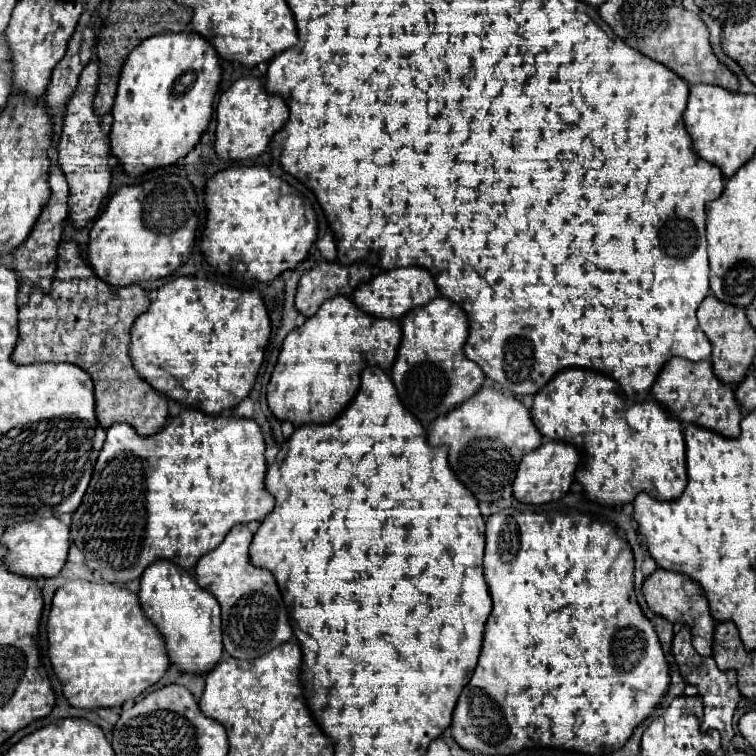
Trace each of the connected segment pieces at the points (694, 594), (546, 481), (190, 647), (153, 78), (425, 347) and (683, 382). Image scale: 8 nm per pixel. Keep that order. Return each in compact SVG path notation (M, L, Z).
M656 569L650 577L646 577L644 585L642 585L642 595L648 603L648 607L664 617L666 621L670 623L686 623L690 625L692 629L692 643L694 643L694 649L704 655L704 657L710 657L712 655L712 633L714 633L714 619L710 617L710 611L708 611L708 601L706 601L706 595L702 591L702 587L692 581L690 577L686 575L680 575L680 573L674 573L674 571L664 571L664 569Z
M546 441L542 447L522 457L512 485L514 497L520 503L530 503L530 505L544 505L550 501L558 501L572 485L578 461L580 461L580 451L574 449L574 445L562 441Z
M156 561L140 579L140 607L144 615L158 627L166 641L170 663L178 665L182 673L204 675L218 665L222 657L222 625L220 605L206 589L196 585L196 579L182 567L170 561Z
M162 33L146 39L128 55L112 107L114 123L110 131L110 149L130 177L174 165L196 147L214 113L214 95L218 91L220 73L216 51L196 33Z
M436 297L420 309L412 309L400 319L402 343L390 371L402 405L426 427L438 415L472 397L484 383L482 369L464 357L462 347L468 337L464 311L444 297Z
M674 357L672 361L668 361L668 365L664 365L660 377L652 385L652 397L674 419L682 423L700 425L704 429L710 429L712 433L720 433L722 437L730 437L730 439L736 439L740 435L742 409L734 397L732 387L724 385L722 381L716 381L710 361L692 363L692 361L682 361L680 357Z

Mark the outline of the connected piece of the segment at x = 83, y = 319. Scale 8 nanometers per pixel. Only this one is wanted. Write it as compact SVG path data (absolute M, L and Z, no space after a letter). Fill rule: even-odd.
M68 241L60 243L56 257L56 273L52 279L50 293L40 293L34 289L30 301L20 309L18 329L20 337L16 349L12 353L12 361L16 365L28 363L72 363L84 369L94 381L94 399L96 399L96 417L100 427L108 429L116 423L128 423L136 429L138 435L148 437L160 431L168 421L168 399L156 393L144 379L134 373L134 367L128 357L130 345L130 327L138 315L142 315L150 307L150 299L140 285L132 287L110 287L102 279L94 275L90 265L80 257L78 245Z

